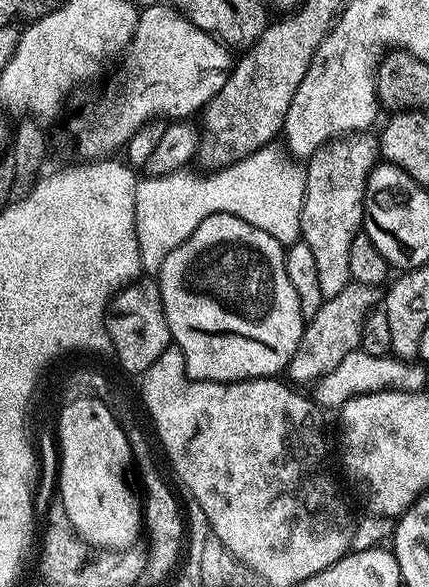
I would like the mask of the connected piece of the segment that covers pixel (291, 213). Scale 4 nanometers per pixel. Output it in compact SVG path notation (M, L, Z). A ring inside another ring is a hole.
M266 147L249 153L237 161L214 168L213 173L189 173L188 168L178 169L176 173L167 173L162 177L152 175L138 180L135 191L135 235L139 239L139 259L142 270L149 275L160 274L163 259L179 247L207 219L207 215L226 213L243 219L243 223L251 223L251 227L259 227L259 231L267 231L271 239L275 239L283 247L288 247L301 235L301 216L305 202L305 174L299 168L292 169L290 162L277 147Z

